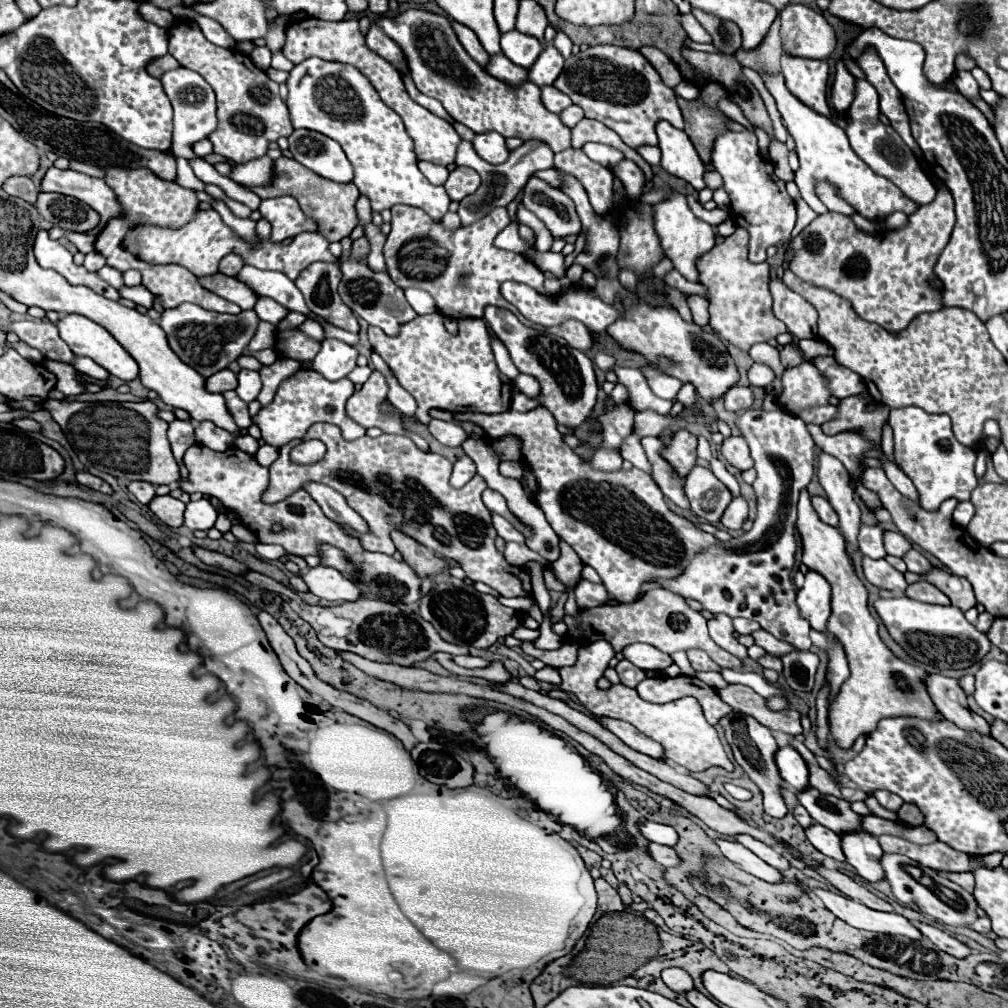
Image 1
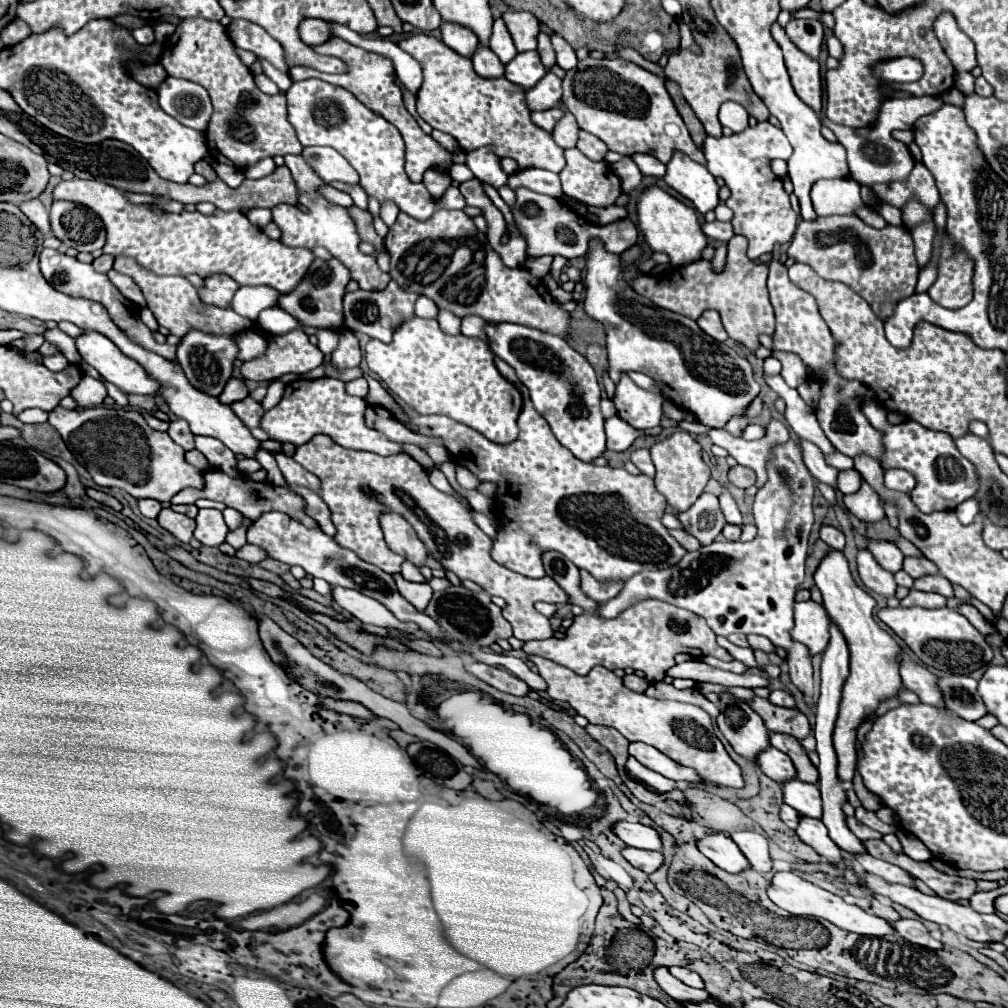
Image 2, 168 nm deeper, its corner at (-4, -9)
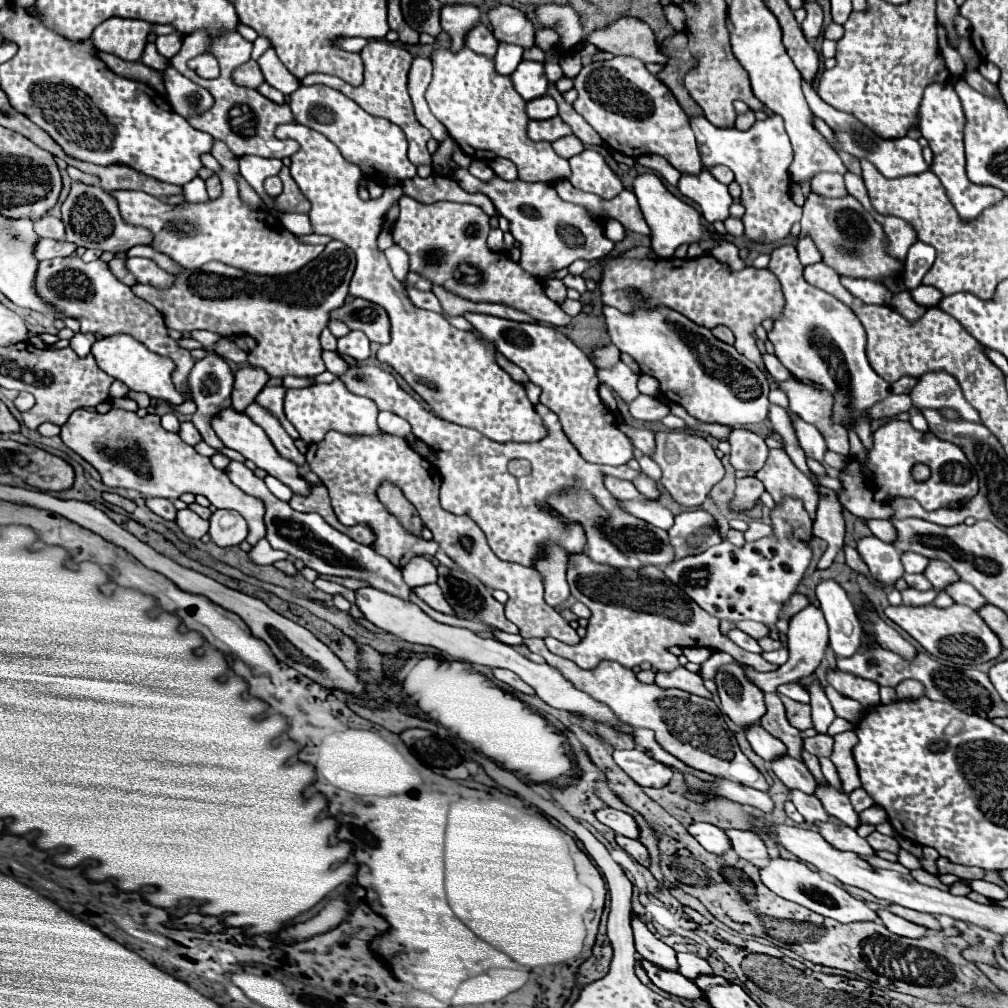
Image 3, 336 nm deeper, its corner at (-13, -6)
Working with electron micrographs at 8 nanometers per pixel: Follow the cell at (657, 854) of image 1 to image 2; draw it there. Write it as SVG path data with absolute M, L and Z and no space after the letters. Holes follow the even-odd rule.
M633 847L623 849L623 857L637 869L645 873L655 873L663 865L663 853L659 851L641 851Z

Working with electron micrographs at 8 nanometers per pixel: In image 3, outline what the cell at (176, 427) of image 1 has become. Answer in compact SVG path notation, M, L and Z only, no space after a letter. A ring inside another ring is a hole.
M182 422L182 426L180 426L180 438L182 438L186 444L190 444L190 446L194 446L194 444L198 444L198 442L202 440L200 432L194 428L192 422Z

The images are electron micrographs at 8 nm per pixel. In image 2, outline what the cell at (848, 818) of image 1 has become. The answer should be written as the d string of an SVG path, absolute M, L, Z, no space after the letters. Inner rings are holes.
M793 779L783 783L783 795L785 795L785 803L797 809L801 815L821 819L823 805L821 805L821 793L817 785L809 785L799 779Z

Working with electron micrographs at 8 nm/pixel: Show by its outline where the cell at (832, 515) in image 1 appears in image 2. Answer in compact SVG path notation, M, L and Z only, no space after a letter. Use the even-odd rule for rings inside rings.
M821 525L819 537L827 545L831 545L833 549L837 549L837 551L843 551L843 547L845 547L845 535L837 527L833 527L833 525Z

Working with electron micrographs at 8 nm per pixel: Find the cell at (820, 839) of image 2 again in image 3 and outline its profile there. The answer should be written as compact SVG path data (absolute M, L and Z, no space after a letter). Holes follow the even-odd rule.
M792 790L790 794L792 794L792 798L790 798L792 804L794 804L796 810L806 818L806 822L814 824L816 820L826 820L826 818L828 818L828 814L826 814L822 802L820 802L816 796L812 796L812 794L802 794L800 790Z

